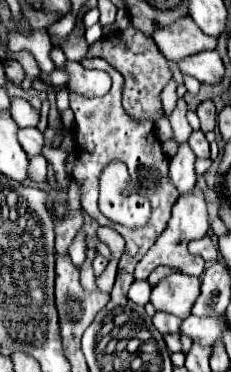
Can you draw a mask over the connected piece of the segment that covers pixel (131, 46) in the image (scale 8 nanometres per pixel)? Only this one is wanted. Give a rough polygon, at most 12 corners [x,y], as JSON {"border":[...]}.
{"border":[[134,25],[114,31],[86,57],[123,75],[132,119],[158,117],[172,79],[166,57]]}

